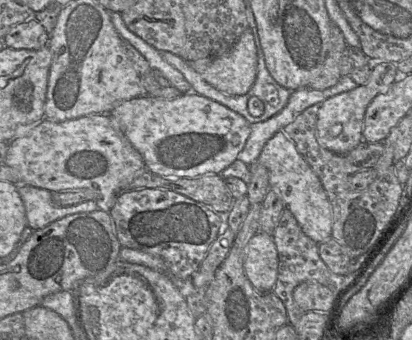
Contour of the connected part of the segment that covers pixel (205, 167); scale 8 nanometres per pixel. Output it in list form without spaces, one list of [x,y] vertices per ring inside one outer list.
[[[194,92],[173,99],[141,95],[119,103],[109,115],[141,154],[145,168],[167,177],[220,174],[237,159],[251,129],[241,114]]]

